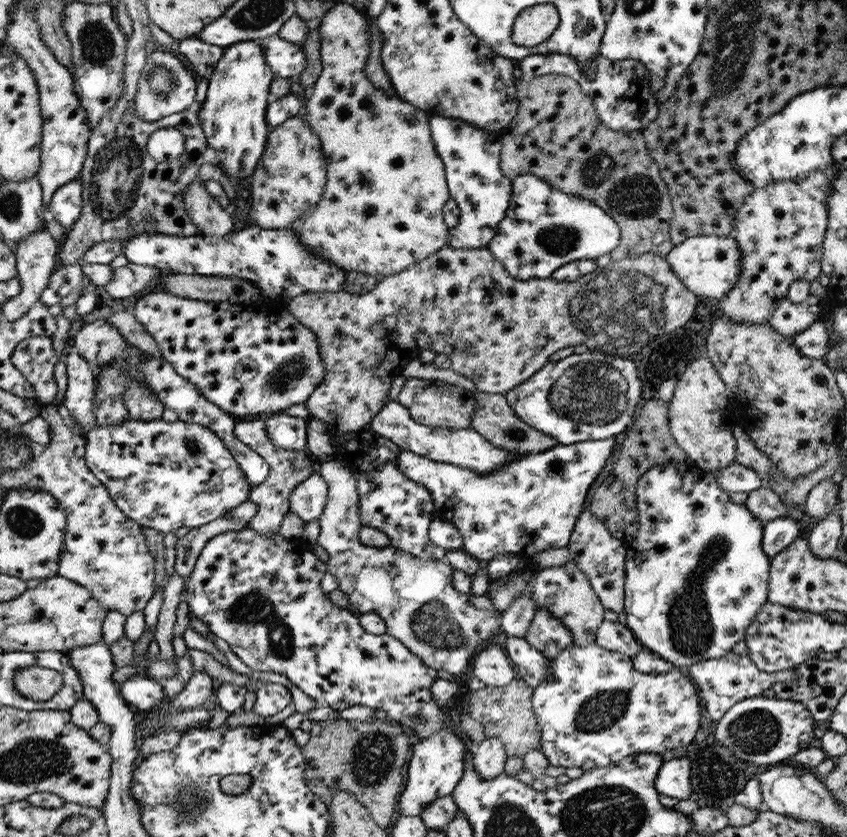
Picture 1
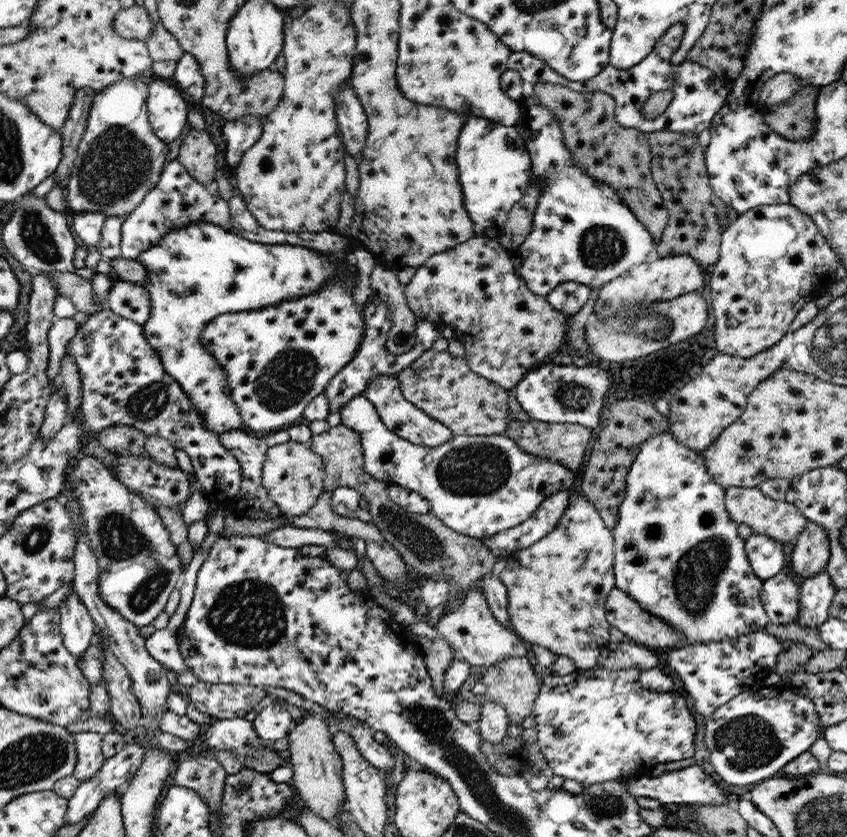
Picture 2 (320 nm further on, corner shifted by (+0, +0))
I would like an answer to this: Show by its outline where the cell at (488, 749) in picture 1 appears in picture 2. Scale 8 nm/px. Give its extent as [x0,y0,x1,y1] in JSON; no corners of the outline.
[475,702,509,743]

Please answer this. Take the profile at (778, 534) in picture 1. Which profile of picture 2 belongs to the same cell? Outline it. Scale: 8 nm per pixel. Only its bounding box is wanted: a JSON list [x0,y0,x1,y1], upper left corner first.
[745,534,784,582]

